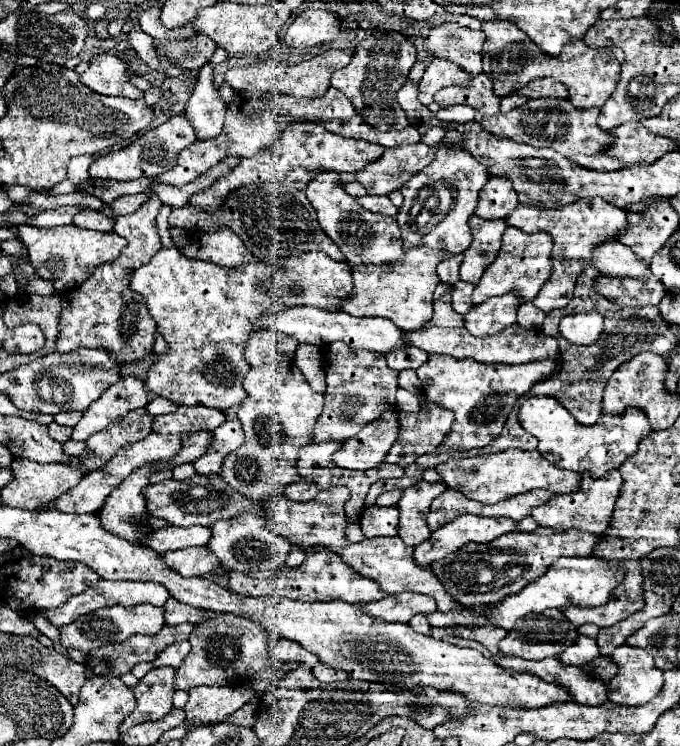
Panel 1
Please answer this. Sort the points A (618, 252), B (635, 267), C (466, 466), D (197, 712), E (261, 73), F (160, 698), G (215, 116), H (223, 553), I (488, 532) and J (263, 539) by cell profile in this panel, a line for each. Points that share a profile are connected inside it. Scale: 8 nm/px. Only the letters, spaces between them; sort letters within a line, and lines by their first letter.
A B
C
D
E
F
G
H J
I

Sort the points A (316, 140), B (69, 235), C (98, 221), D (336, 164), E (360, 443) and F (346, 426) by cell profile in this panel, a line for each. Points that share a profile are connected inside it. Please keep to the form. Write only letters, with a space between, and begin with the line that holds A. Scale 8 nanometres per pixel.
A D
B
C
E
F

